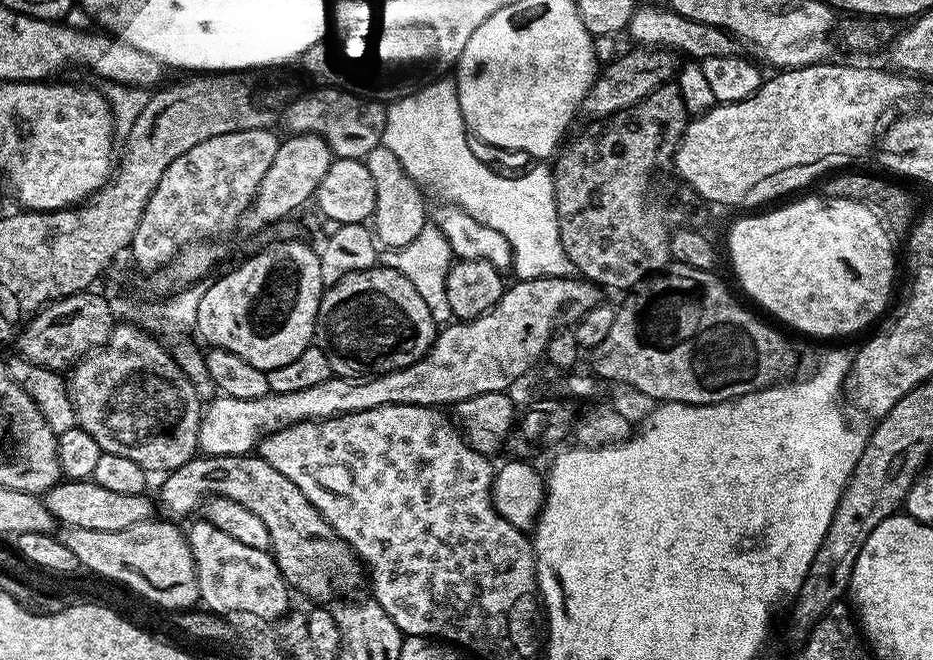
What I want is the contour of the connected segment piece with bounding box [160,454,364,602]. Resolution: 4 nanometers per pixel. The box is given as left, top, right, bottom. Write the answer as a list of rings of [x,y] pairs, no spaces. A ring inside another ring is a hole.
[[[197,454],[190,462],[186,462],[186,466],[178,466],[173,472],[167,473],[163,480],[164,485],[160,488],[160,504],[164,507],[165,517],[188,516],[196,507],[197,511],[209,498],[225,496],[238,502],[238,506],[246,506],[250,514],[262,518],[266,530],[270,530],[270,542],[272,543],[270,551],[276,558],[280,573],[288,581],[289,589],[296,591],[297,588],[302,595],[316,600],[312,602],[328,602],[324,600],[331,598],[332,591],[348,592],[351,588],[358,587],[360,578],[363,579],[362,565],[356,559],[356,553],[352,551],[352,547],[328,525],[326,518],[322,518],[320,511],[308,501],[306,494],[302,494],[302,490],[298,490],[298,486],[294,486],[294,482],[290,482],[290,478],[286,478],[286,474],[278,474],[278,470],[274,470],[274,466],[270,466],[270,462],[266,462],[258,454],[246,456]]]

